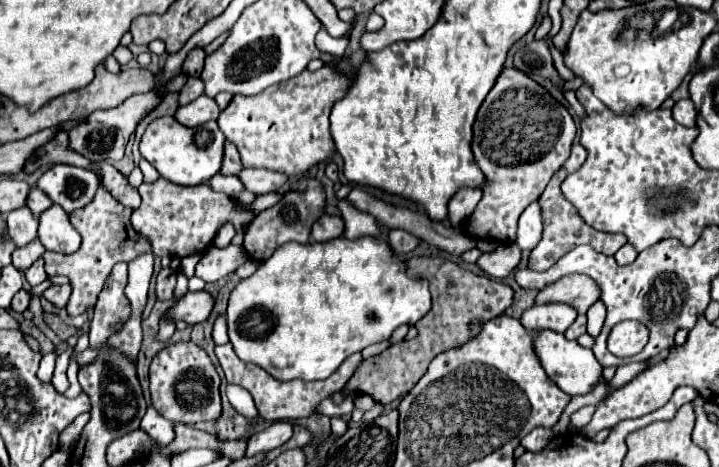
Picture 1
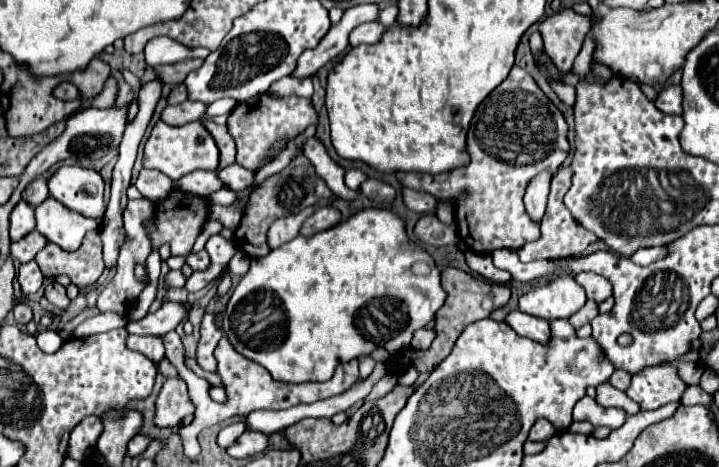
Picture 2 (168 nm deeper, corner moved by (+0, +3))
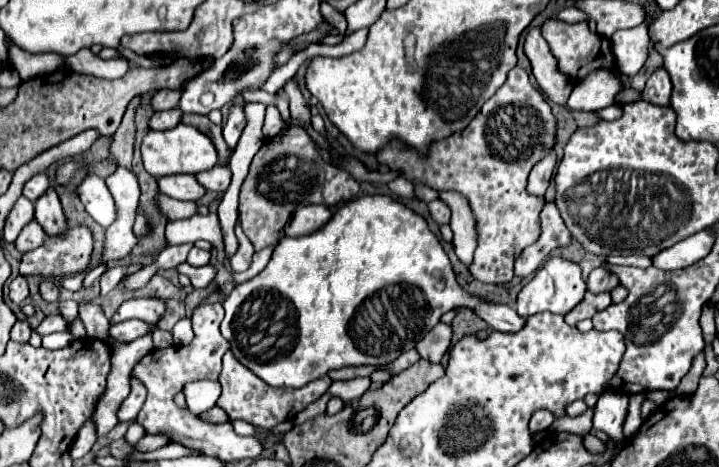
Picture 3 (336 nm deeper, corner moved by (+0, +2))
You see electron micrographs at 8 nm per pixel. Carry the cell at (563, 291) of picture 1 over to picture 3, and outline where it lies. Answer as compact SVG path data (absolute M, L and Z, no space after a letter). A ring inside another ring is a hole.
M596 268L590 272L588 276L588 290L592 294L600 294L600 292L610 292L612 288L618 286L618 278L612 276L608 270L604 268Z

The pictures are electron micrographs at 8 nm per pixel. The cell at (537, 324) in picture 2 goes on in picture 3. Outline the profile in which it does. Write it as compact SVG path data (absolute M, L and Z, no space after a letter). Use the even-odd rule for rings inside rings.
M362 196L362 198L356 198L348 204L344 204L332 218L326 226L322 226L320 230L316 230L314 234L308 234L308 236L298 236L298 238L284 238L268 266L254 278L242 282L240 286L236 286L228 298L224 300L224 310L226 310L226 316L220 324L220 332L222 336L230 342L232 346L232 352L234 356L246 366L250 368L254 374L258 374L266 384L270 386L286 386L286 388L302 388L306 386L308 382L312 380L318 380L322 376L326 376L330 370L338 370L338 368L344 368L344 366L358 366L358 364L372 364L372 366L378 366L378 364L388 364L392 362L394 358L398 358L402 352L408 352L416 346L416 342L426 334L430 332L438 322L440 322L440 316L444 312L450 312L458 306L466 306L470 302L470 308L476 310L476 314L486 320L494 330L498 332L508 332L508 334L514 334L516 330L524 328L526 324L526 318L518 316L518 312L512 308L512 306L502 306L502 304L490 304L490 302L484 302L484 300L478 300L474 296L468 296L456 282L454 278L454 272L452 272L452 264L446 256L446 252L442 250L438 238L428 230L428 224L422 216L414 214L410 208L406 208L404 204L400 204L398 200L390 198L390 196Z

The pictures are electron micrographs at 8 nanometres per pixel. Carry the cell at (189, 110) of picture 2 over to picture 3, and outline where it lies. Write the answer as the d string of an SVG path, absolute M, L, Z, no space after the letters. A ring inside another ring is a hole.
M172 108L166 112L154 112L150 118L150 128L152 130L170 130L182 122L182 110Z

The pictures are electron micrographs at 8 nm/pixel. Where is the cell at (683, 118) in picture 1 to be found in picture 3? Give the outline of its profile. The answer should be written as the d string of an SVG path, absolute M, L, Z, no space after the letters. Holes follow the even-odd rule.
M660 68L648 78L646 88L642 90L642 98L656 106L670 106L670 96L672 96L670 76L664 68Z

